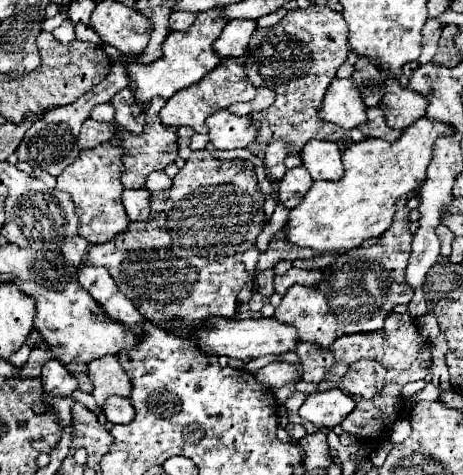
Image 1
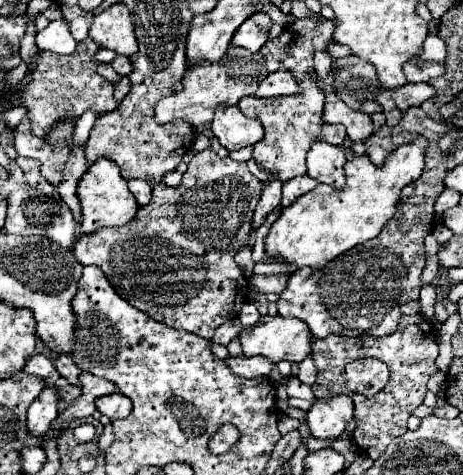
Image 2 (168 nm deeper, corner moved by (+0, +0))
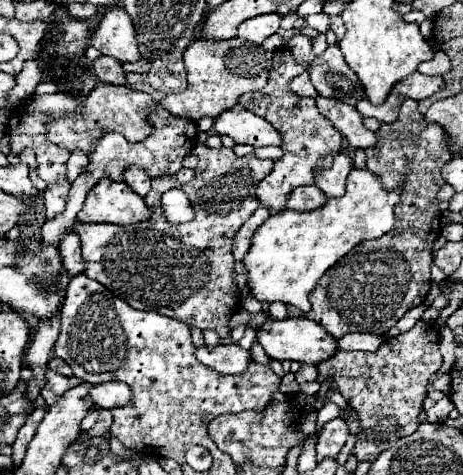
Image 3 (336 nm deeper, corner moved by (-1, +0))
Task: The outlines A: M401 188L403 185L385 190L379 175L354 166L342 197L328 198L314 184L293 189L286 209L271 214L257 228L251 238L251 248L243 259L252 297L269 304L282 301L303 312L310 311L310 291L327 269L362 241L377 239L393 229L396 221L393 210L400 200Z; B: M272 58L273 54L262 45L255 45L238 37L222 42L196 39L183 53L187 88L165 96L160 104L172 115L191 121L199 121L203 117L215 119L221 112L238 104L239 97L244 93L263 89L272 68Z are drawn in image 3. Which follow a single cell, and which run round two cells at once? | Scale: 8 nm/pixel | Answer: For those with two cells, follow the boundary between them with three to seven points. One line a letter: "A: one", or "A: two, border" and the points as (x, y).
A: two, border (327, 197), (317, 208), (312, 208), (308, 211), (295, 211), (286, 208)
B: one

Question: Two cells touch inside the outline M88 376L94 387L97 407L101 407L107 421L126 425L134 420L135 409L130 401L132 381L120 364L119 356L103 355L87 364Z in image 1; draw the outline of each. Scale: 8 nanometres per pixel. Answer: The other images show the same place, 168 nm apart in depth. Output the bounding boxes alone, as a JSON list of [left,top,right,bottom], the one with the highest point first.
[[87,355,132,407],[102,396,135,425]]

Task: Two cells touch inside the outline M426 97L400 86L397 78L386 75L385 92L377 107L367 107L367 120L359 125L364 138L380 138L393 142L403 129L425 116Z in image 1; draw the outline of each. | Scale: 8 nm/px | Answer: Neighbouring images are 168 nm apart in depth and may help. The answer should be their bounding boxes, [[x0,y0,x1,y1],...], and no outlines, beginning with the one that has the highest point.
[[379,75,426,130],[357,106,403,142]]

